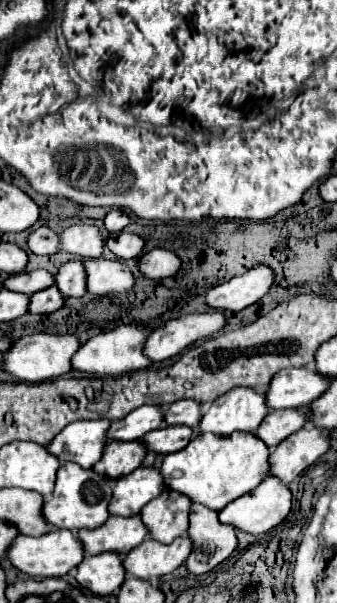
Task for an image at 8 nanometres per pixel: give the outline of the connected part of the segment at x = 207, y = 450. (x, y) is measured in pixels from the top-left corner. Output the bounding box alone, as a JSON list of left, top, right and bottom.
[162,432,270,510]

